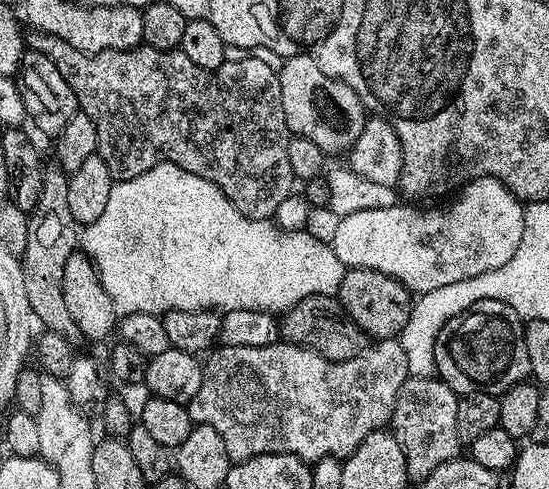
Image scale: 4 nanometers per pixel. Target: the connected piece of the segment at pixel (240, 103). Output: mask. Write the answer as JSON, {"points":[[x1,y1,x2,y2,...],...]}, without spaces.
{"points":[[36,31,28,34,27,45,32,52,47,55,47,59,51,59,51,63,55,63,55,67,59,67,59,75,63,75,63,79,67,79,67,87,71,87,71,91,75,91,78,110,86,113,95,123,95,131,97,132,96,156,101,157,103,163,107,163,107,171,111,171,114,182,135,179,139,175,143,175,143,171,166,161,215,183,221,188,223,195,227,195,227,199,231,199,231,203,240,213,256,221,272,218,277,212,279,203,283,203,283,199,287,199,294,192,295,178,291,171,291,159,287,159,287,143,291,134,287,127,287,119,283,115,283,99,277,78,278,73,271,71,271,67,267,67,267,63,250,56,238,61,224,61,218,69,200,69,195,67,195,63,191,63,191,59,187,59,187,55,181,53,180,48,156,49,144,43,136,45,133,49,112,49,98,53,84,53,71,47,71,43,63,43,63,39,55,39,55,35]]}

